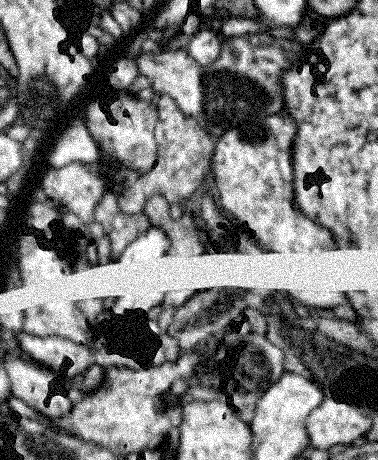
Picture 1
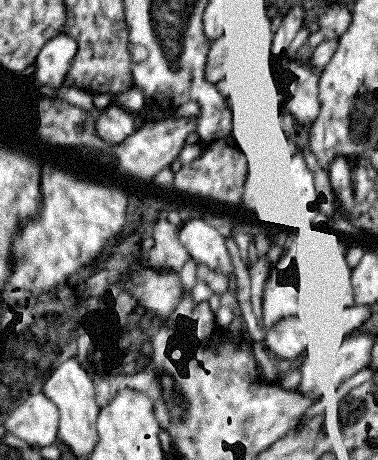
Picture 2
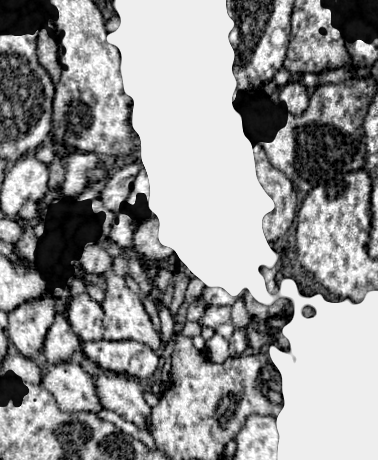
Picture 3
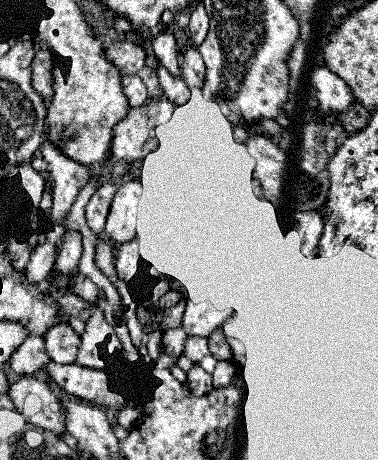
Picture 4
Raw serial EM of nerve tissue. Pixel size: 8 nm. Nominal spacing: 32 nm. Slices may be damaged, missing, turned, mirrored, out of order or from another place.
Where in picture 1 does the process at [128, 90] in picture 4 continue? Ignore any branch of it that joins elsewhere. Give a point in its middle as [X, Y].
[88, 45]

